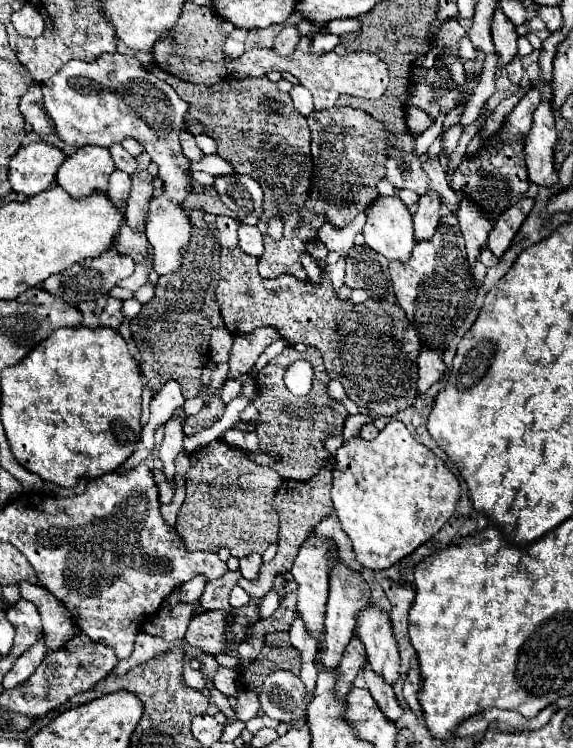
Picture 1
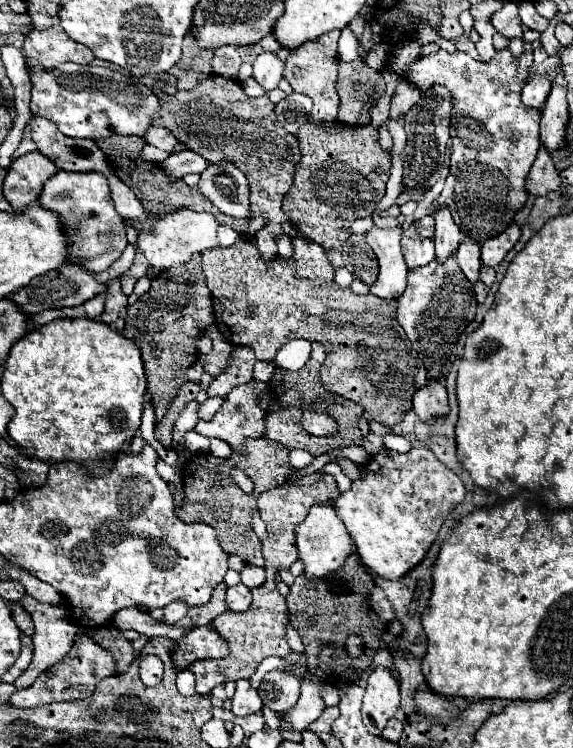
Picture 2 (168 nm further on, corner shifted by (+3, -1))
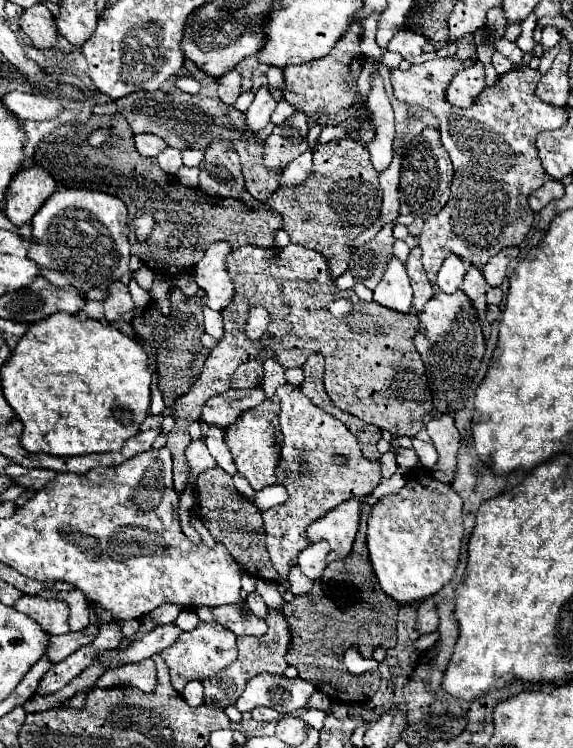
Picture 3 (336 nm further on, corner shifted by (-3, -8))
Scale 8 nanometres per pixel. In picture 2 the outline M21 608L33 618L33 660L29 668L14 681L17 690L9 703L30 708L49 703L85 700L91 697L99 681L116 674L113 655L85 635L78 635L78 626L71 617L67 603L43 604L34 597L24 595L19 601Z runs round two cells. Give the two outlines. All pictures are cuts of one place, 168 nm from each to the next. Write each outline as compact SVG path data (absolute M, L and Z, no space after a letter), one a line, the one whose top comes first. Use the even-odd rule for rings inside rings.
M24 595L19 603L21 608L28 611L31 615L33 624L35 625L35 633L32 638L34 646L33 660L31 661L29 668L14 681L17 690L22 690L31 687L31 685L35 683L35 680L41 676L41 673L52 668L52 665L59 663L61 659L69 653L69 650L73 647L76 639L78 626L74 623L71 617L70 608L65 602L59 605L48 605L43 604L42 601L37 601L34 597Z
M78 635L73 647L61 661L47 669L27 689L18 690L11 696L9 703L17 707L30 708L49 703L85 700L91 697L99 681L116 674L113 655L85 635Z

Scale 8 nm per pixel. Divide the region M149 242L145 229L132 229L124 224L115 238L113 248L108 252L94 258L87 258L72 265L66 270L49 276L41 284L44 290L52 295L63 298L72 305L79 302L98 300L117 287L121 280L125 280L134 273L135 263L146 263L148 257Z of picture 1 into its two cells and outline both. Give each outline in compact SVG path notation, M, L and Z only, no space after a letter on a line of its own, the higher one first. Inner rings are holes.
M124 224L115 238L114 247L118 252L131 256L135 263L146 263L149 242L145 229L132 229Z
M113 247L109 248L108 252L100 254L100 256L87 258L87 260L82 260L58 274L49 276L41 285L44 290L52 295L75 305L85 300L94 301L109 295L109 292L117 287L121 280L125 280L134 273L134 269L135 260L131 256L118 252L118 249Z

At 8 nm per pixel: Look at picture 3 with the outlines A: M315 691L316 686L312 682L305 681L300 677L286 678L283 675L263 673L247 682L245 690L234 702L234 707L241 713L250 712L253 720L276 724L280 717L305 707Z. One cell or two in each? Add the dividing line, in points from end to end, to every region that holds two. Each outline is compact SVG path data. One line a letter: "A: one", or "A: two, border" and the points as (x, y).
A: two, border (250, 713), (257, 705), (265, 705), (279, 711), (283, 715)

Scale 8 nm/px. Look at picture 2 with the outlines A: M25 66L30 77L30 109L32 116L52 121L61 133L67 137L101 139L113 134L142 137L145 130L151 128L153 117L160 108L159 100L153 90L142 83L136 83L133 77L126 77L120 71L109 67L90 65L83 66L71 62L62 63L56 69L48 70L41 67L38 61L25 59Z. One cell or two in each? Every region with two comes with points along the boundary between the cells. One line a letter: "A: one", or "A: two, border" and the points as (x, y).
A: one

